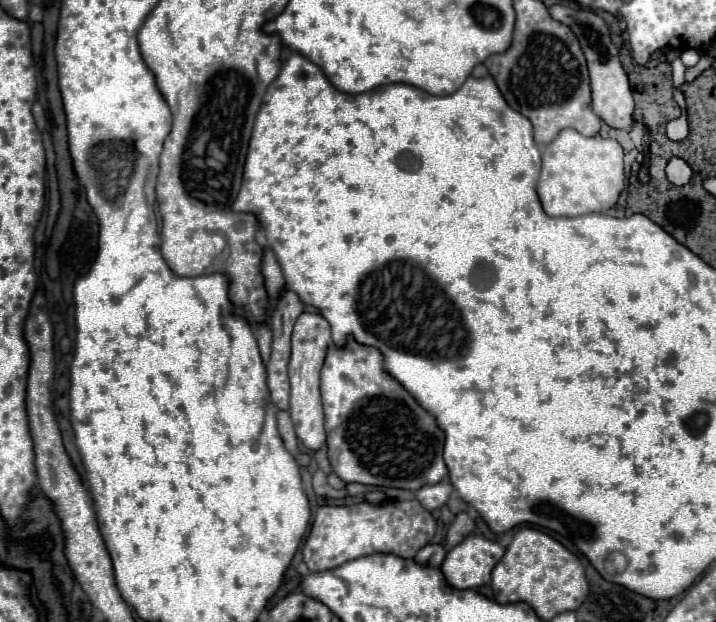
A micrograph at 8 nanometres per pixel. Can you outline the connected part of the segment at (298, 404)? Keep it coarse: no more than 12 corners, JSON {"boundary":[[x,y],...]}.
{"boundary":[[302,312],[288,364],[290,416],[310,450],[326,440],[320,370],[328,320]]}

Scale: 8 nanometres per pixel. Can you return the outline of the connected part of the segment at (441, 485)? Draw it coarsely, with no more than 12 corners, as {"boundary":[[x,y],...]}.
{"boundary":[[450,480],[422,486],[416,498],[426,510],[440,508],[452,494]]}

